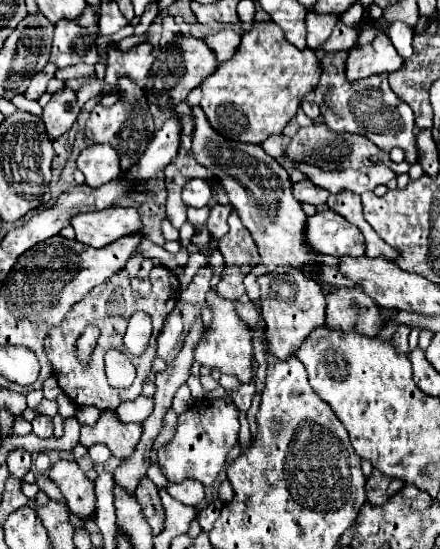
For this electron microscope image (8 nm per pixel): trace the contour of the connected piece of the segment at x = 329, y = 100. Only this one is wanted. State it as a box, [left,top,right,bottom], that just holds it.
[315,51,417,161]

